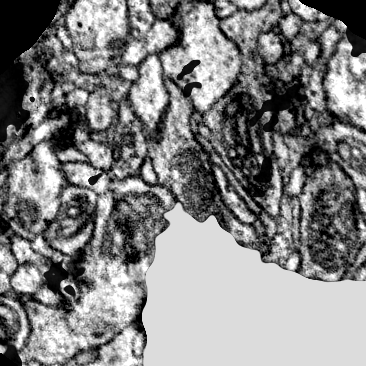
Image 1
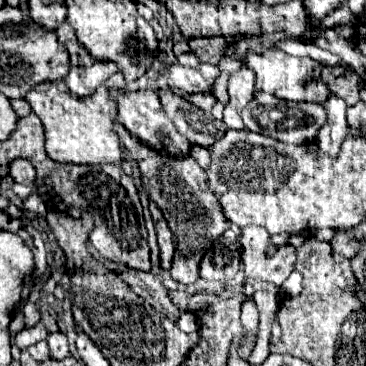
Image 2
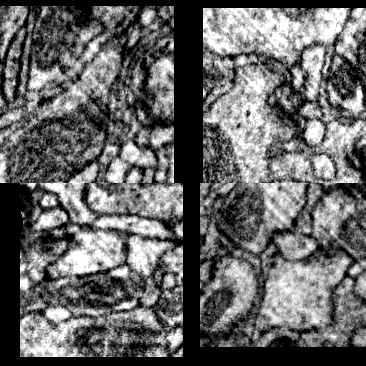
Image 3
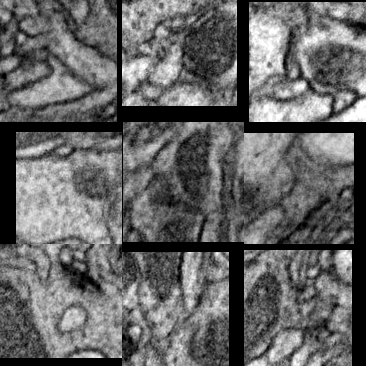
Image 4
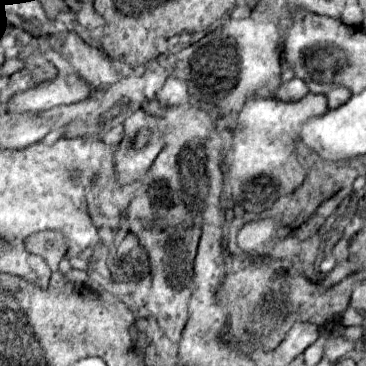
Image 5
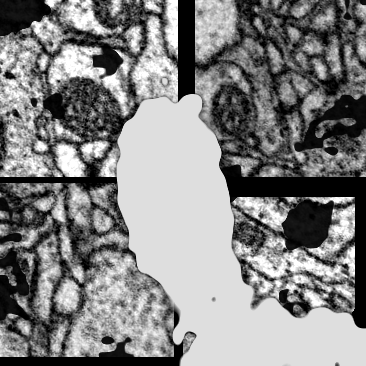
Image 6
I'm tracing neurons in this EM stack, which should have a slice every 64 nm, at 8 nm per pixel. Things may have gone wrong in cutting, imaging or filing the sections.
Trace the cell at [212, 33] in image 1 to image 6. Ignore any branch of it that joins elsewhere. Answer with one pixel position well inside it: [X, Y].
[172, 93]

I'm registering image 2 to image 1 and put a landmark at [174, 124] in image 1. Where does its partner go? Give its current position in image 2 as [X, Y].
[141, 140]

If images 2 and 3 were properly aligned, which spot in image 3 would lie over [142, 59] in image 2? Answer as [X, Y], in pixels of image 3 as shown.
[240, 222]

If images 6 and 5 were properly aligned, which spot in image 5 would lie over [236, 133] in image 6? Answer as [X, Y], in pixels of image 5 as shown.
[239, 205]

